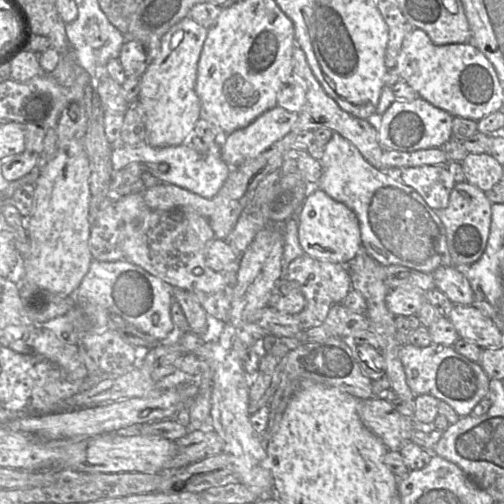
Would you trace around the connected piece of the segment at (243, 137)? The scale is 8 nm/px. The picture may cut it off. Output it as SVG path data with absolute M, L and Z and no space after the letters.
M275 106L247 127L222 136L223 161L230 168L236 168L256 158L291 133L298 118L299 113Z

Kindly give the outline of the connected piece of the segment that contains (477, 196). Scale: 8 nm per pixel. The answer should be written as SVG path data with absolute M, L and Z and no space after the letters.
M465 181L456 184L450 194L448 206L437 210L437 216L445 229L452 266L469 266L484 253L490 233L492 205L485 191Z

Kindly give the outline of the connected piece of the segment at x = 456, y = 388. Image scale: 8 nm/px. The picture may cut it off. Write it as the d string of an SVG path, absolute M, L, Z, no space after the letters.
M401 346L399 357L407 383L414 395L431 395L451 406L460 417L470 415L489 392L491 379L482 367L457 353L452 346Z

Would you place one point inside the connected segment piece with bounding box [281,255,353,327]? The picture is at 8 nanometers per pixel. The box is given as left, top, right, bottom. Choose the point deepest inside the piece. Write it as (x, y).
(324, 285)

